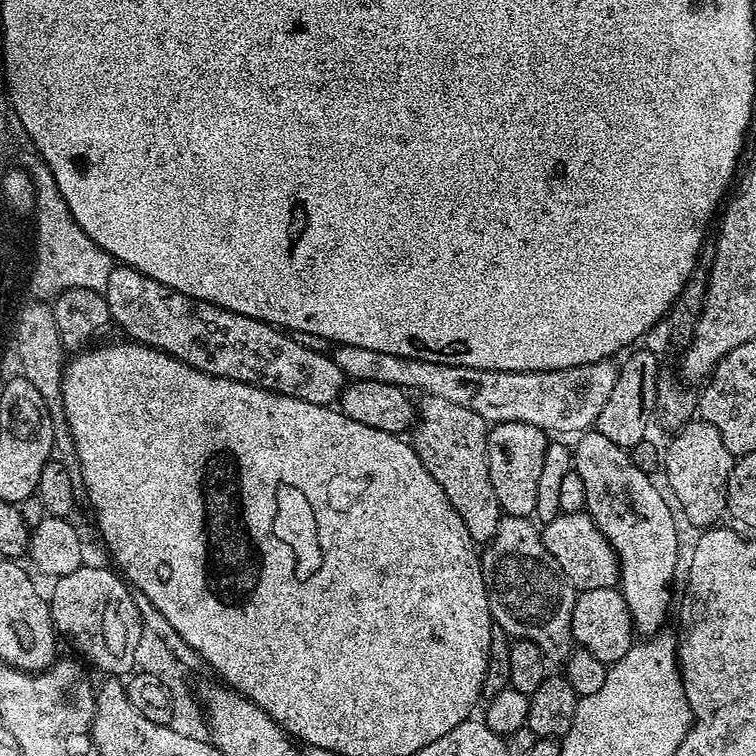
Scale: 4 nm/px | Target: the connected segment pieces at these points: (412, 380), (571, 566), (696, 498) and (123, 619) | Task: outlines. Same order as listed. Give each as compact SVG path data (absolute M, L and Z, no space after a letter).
M339 345L335 349L336 365L349 381L386 382L415 394L446 398L458 406L474 410L489 425L502 422L530 422L544 432L583 433L596 423L610 390L614 388L617 365L611 359L599 360L586 366L549 372L495 372L474 370L468 366L426 362L398 354L382 354L382 350L366 350L366 346Z
M587 511L563 513L543 525L542 535L546 550L554 556L565 572L565 578L576 590L614 588L620 583L620 561L602 530L592 521Z
M693 418L675 433L668 444L668 453L662 456L662 472L668 475L667 491L675 507L684 511L684 516L703 530L719 525L720 515L725 515L728 506L728 479L732 473L734 457L722 442L722 434L710 426L710 422Z
M82 564L78 569L74 570L74 572L70 572L70 574L66 574L64 576L57 577L55 579L55 584L52 594L48 596L48 603L50 607L50 614L52 618L52 622L54 624L55 629L64 637L64 635L70 638L73 646L96 668L98 668L105 675L108 676L123 676L122 674L126 673L131 667L135 667L135 654L136 647L138 645L140 638L140 632L142 630L142 626L144 623L143 617L140 618L140 612L138 610L138 606L134 600L135 595L133 591L129 588L129 585L125 583L123 577L117 571L113 569L106 569L100 566L88 566L88 564Z

